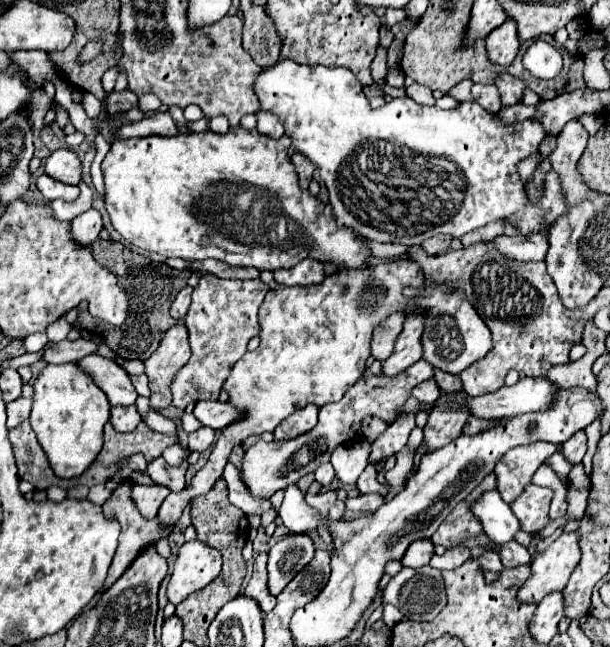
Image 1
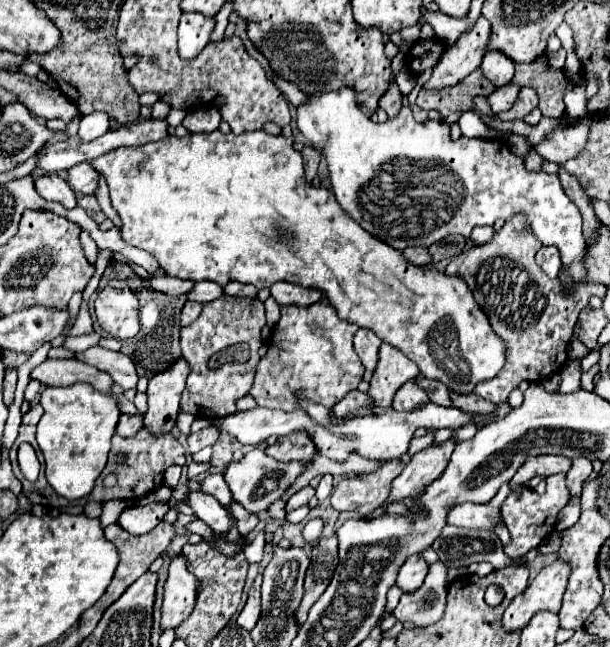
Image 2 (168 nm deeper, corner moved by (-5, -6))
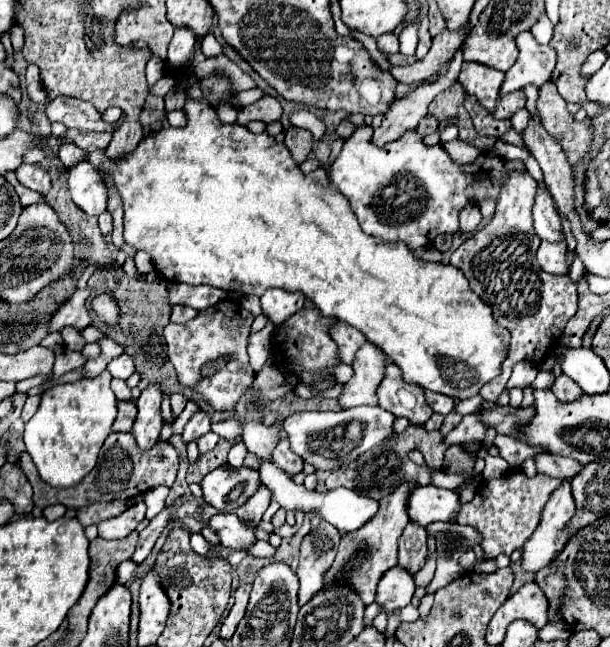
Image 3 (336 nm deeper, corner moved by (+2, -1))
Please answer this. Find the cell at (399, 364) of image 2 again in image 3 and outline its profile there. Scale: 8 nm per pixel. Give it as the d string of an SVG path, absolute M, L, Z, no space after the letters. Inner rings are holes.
M365 342L357 352L357 360L353 362L353 378L345 384L345 392L339 398L343 408L351 406L375 406L377 404L377 388L385 376L385 368L389 366L385 352L371 342Z

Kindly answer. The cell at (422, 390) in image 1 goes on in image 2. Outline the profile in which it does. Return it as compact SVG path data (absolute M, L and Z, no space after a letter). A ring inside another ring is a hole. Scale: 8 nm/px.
M416 379L412 381L406 381L398 391L396 391L396 397L392 401L392 407L396 411L412 411L412 409L418 409L418 407L424 407L428 403L428 395L424 393L424 389L420 389L416 385Z

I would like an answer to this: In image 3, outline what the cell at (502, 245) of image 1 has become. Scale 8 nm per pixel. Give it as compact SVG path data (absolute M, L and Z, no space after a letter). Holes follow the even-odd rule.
M541 242L537 250L537 262L549 274L567 274L569 266L565 264L565 252L567 252L567 244Z

